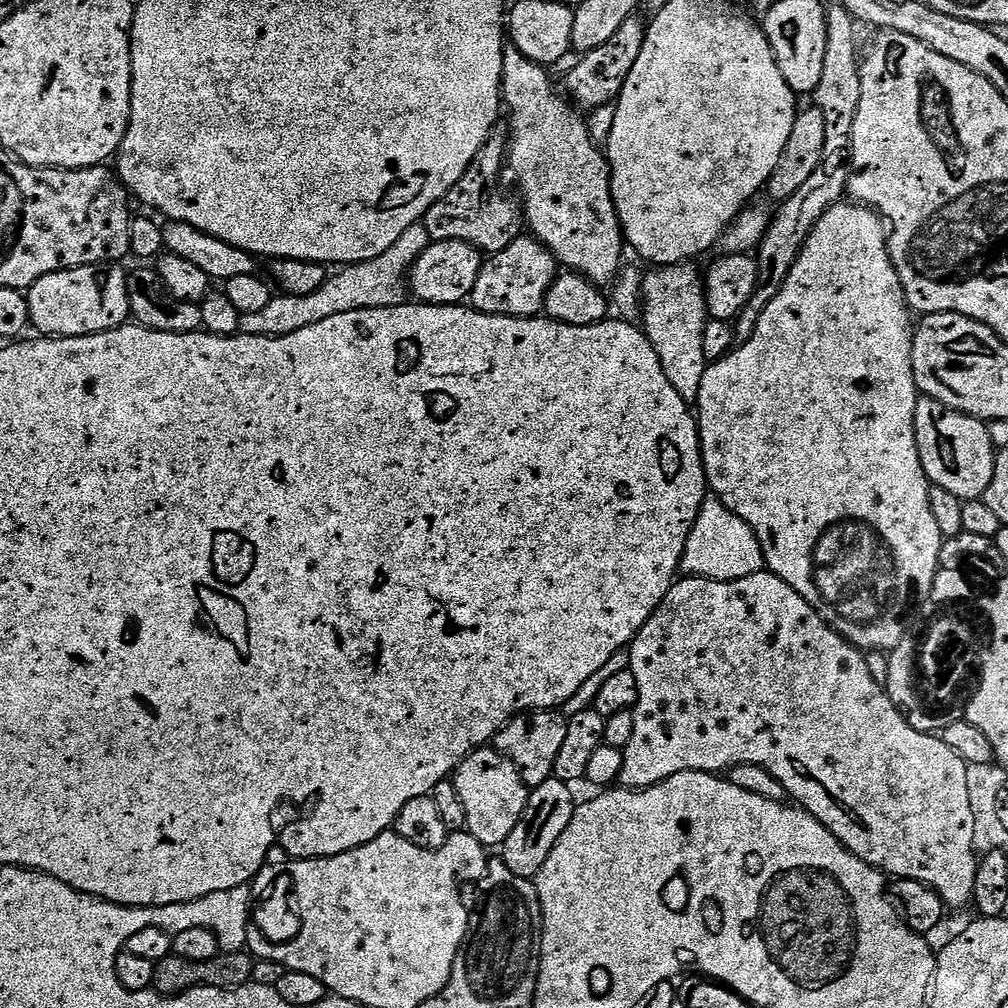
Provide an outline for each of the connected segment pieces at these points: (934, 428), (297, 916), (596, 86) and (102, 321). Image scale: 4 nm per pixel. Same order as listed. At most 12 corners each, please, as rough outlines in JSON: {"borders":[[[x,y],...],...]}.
{"borders":[[[916,402],[929,485],[983,498],[998,451],[987,423]],[[264,861],[251,885],[251,928],[288,948],[304,936],[296,861]],[[633,14],[579,57],[563,91],[577,109],[613,103],[642,54]],[[91,264],[38,278],[28,319],[44,338],[130,320],[128,272]]]}

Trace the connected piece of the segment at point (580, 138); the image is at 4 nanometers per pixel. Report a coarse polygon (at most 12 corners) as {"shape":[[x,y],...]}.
{"shape":[[505,47],[506,168],[527,231],[608,286],[608,158],[545,65]]}

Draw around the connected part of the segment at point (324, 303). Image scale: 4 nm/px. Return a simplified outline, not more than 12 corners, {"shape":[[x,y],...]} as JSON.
{"shape":[[423,223],[390,250],[345,264],[314,294],[276,294],[240,317],[246,336],[285,336],[334,314],[393,308],[430,241]]}

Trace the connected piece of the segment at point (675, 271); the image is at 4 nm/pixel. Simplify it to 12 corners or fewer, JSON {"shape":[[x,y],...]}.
{"shape":[[695,263],[640,282],[642,331],[670,386],[694,402],[709,319]]}

